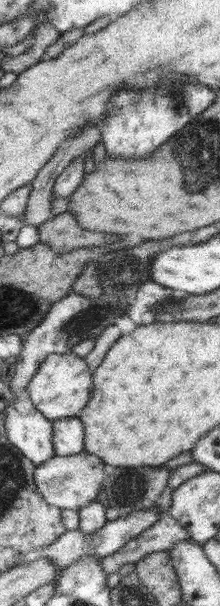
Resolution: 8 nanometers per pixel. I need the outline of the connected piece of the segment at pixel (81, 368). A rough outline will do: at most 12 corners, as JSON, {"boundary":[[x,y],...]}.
{"boundary":[[73,352],[50,354],[27,395],[54,422],[79,417],[94,373]]}

